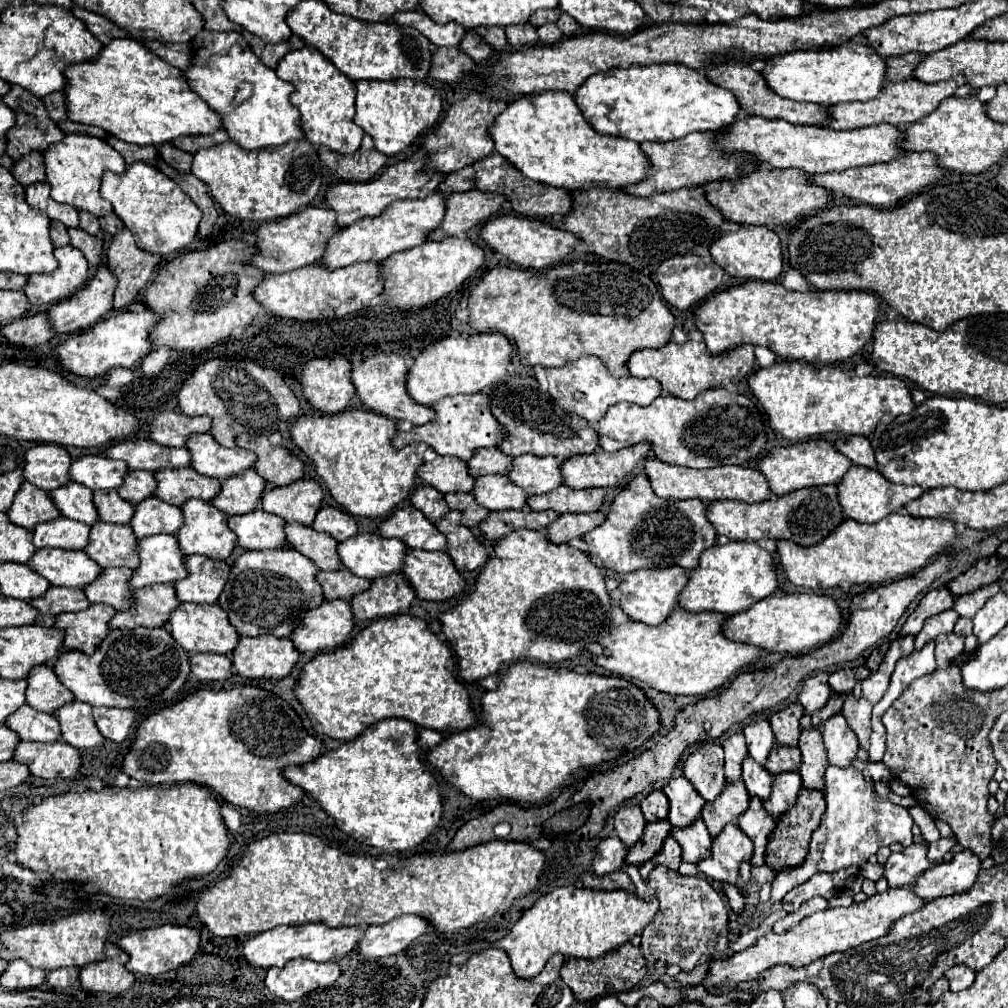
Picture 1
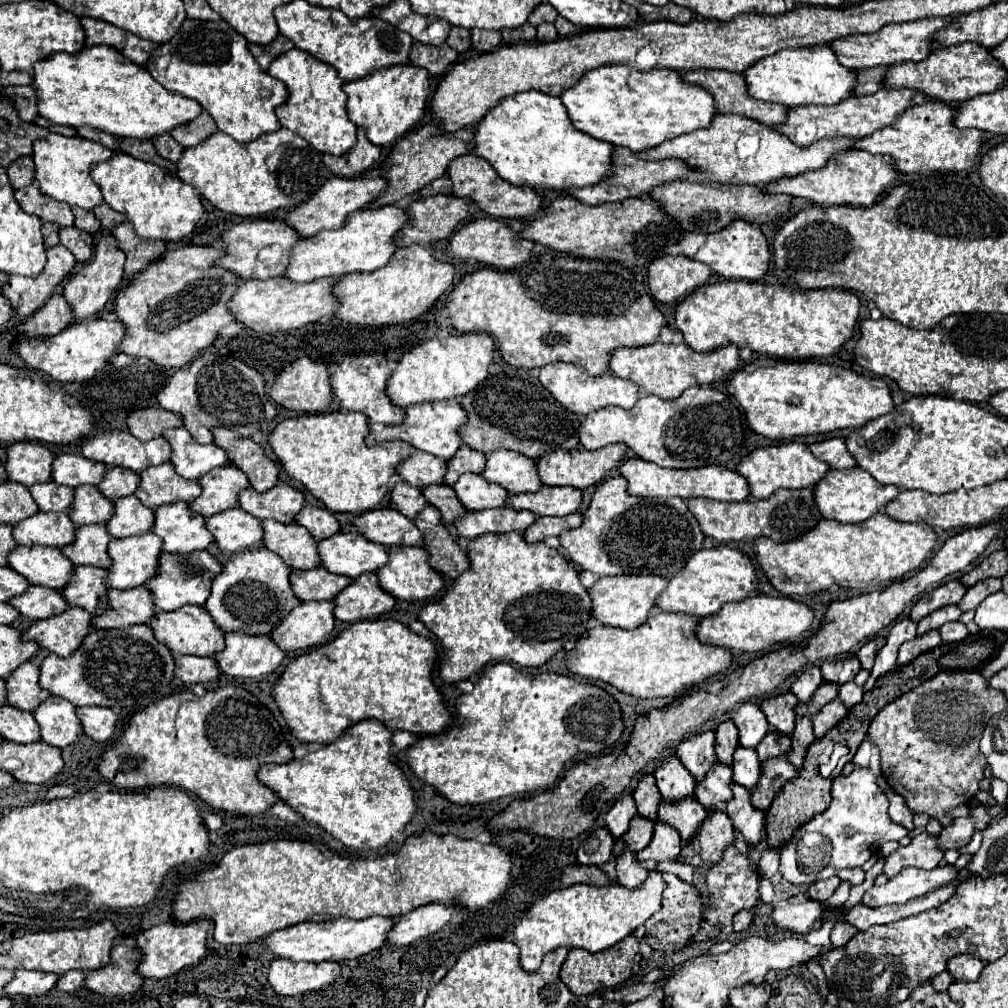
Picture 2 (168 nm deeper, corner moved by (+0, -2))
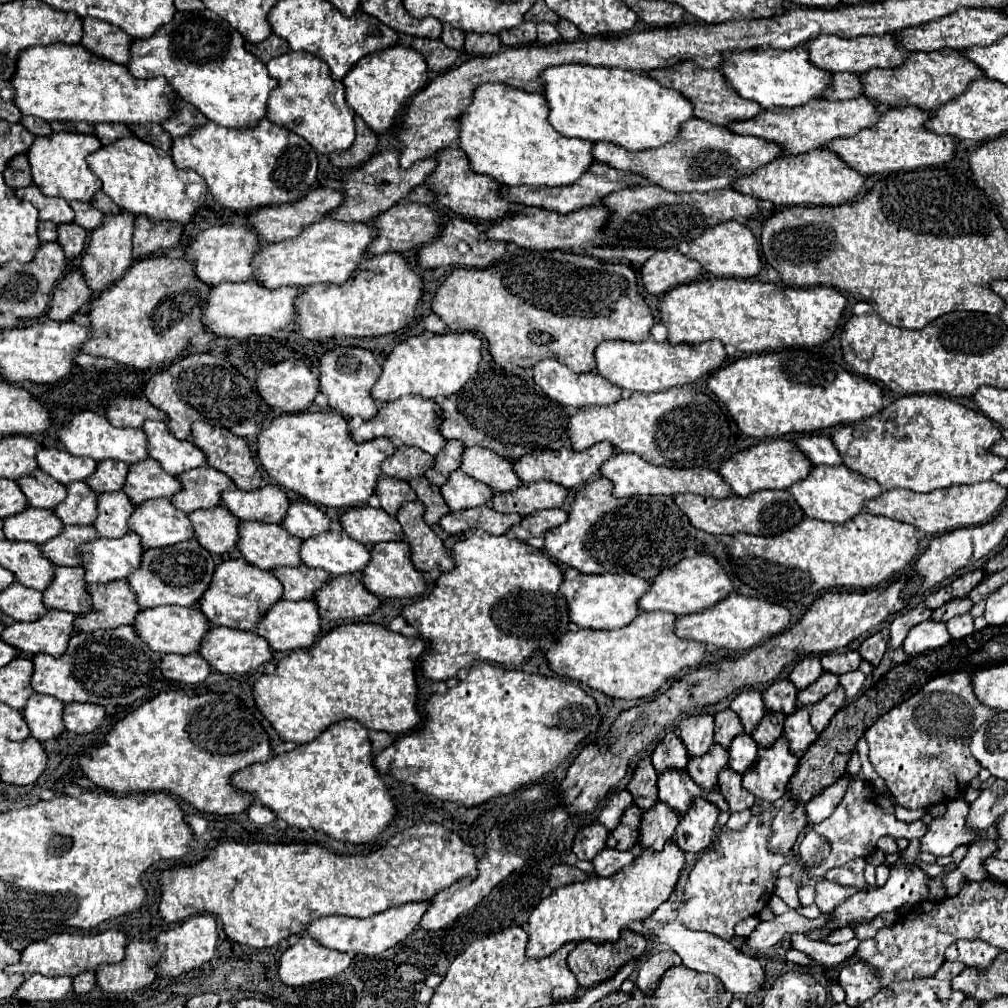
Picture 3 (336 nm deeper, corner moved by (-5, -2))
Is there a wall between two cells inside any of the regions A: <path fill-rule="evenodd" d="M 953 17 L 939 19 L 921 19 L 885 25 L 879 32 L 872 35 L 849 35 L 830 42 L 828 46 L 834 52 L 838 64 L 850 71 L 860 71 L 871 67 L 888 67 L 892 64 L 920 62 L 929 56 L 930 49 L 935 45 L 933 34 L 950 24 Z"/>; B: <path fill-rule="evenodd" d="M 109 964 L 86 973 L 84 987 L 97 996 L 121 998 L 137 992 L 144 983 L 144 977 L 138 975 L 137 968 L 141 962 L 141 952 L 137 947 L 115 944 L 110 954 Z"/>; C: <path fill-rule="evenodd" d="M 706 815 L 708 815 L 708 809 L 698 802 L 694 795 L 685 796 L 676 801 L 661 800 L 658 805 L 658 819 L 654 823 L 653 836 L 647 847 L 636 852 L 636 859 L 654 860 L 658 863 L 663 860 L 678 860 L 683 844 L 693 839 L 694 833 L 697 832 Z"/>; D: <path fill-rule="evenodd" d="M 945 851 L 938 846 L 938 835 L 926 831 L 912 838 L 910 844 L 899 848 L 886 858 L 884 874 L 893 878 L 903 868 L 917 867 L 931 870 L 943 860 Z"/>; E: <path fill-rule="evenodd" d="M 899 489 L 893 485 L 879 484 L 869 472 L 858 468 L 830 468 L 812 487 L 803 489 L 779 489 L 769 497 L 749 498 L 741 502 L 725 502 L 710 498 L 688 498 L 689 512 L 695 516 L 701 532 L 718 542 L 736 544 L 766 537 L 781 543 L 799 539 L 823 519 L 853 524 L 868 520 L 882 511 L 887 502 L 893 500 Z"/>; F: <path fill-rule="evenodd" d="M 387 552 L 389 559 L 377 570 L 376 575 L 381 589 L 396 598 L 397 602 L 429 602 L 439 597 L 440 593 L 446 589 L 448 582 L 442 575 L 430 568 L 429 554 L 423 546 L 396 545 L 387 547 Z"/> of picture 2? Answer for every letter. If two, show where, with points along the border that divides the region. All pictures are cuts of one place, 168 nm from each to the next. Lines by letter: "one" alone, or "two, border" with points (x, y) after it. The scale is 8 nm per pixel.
A: one
B: one
C: two, border (658, 819), (672, 825), (677, 830), (683, 843)
D: one
E: two, border (812, 489), (813, 503), (824, 518)
F: one

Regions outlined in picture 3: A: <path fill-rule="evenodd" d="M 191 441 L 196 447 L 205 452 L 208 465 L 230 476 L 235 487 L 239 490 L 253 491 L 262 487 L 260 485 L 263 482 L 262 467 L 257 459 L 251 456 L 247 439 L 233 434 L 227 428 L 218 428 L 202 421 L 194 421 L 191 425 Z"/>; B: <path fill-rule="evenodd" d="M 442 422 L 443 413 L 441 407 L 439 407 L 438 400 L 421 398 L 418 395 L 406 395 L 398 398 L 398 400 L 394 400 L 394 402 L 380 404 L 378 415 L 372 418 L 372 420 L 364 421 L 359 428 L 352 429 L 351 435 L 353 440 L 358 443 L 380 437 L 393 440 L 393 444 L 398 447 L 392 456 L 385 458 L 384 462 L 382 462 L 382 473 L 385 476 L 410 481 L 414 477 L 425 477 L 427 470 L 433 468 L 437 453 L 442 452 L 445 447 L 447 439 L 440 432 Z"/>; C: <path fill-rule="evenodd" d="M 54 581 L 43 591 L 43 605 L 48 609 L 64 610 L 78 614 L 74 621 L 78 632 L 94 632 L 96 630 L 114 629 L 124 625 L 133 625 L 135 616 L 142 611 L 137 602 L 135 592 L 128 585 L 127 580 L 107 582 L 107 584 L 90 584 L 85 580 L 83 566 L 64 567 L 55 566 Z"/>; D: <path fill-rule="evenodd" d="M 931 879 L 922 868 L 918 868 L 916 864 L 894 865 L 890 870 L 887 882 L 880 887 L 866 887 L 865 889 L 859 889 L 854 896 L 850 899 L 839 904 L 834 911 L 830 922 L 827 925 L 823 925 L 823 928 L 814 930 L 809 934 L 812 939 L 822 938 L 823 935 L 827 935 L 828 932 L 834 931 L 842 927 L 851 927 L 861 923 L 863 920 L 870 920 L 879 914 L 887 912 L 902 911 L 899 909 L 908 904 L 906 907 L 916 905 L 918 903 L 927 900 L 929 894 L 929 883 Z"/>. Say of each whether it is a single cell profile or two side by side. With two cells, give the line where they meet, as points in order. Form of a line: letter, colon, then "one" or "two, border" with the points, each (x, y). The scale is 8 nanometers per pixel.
A: one
B: two, border (398, 446), (400, 444), (415, 446), (427, 451), (434, 457)
C: two, border (87, 583), (86, 590), (90, 595), (91, 607), (88, 612), (79, 615)
D: one

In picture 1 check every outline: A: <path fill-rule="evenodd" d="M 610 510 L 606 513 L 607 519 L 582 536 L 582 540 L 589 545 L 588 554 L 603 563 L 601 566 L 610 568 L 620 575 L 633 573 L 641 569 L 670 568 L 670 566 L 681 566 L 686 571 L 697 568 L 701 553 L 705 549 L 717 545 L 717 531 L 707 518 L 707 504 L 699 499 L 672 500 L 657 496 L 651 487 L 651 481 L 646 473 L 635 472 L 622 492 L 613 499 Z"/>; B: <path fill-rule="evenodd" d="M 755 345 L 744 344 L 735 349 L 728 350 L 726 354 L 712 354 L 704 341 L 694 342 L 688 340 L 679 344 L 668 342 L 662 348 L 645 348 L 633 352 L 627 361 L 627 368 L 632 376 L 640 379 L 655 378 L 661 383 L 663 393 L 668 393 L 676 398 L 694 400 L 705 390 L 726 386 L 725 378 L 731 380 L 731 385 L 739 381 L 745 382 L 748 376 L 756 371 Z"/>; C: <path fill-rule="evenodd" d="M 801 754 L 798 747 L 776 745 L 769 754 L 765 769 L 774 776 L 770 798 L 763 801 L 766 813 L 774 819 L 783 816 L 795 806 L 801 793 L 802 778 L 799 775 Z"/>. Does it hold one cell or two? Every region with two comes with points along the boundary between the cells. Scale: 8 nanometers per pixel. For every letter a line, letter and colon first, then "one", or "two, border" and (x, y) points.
A: one
B: one
C: two, border (798, 771), (781, 772), (774, 777)

